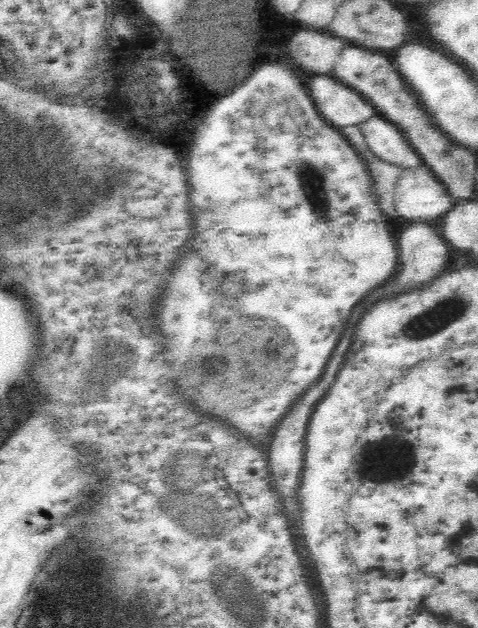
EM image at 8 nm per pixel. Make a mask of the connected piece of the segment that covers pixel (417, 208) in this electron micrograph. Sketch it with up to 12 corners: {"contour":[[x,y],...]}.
{"contour":[[405,170],[397,214],[411,222],[445,218],[453,196],[429,170]]}

